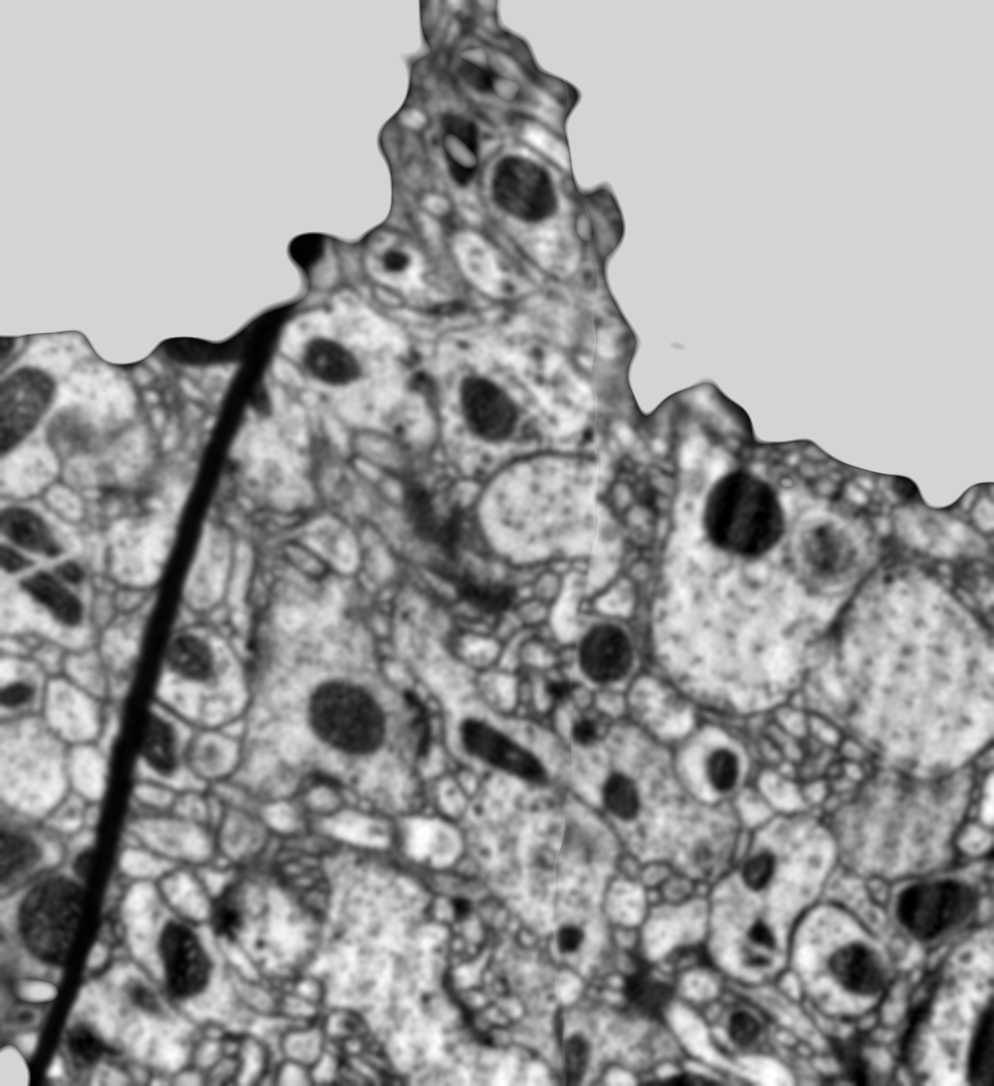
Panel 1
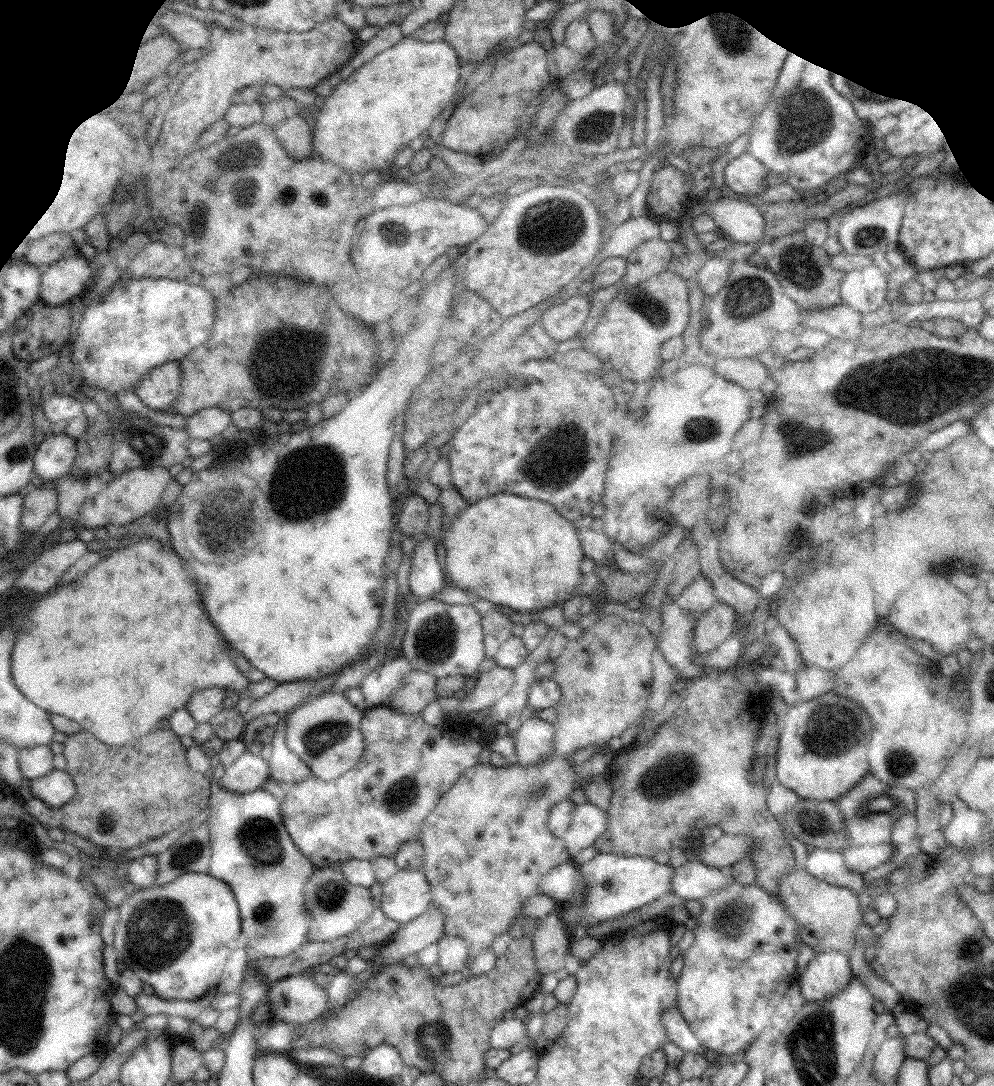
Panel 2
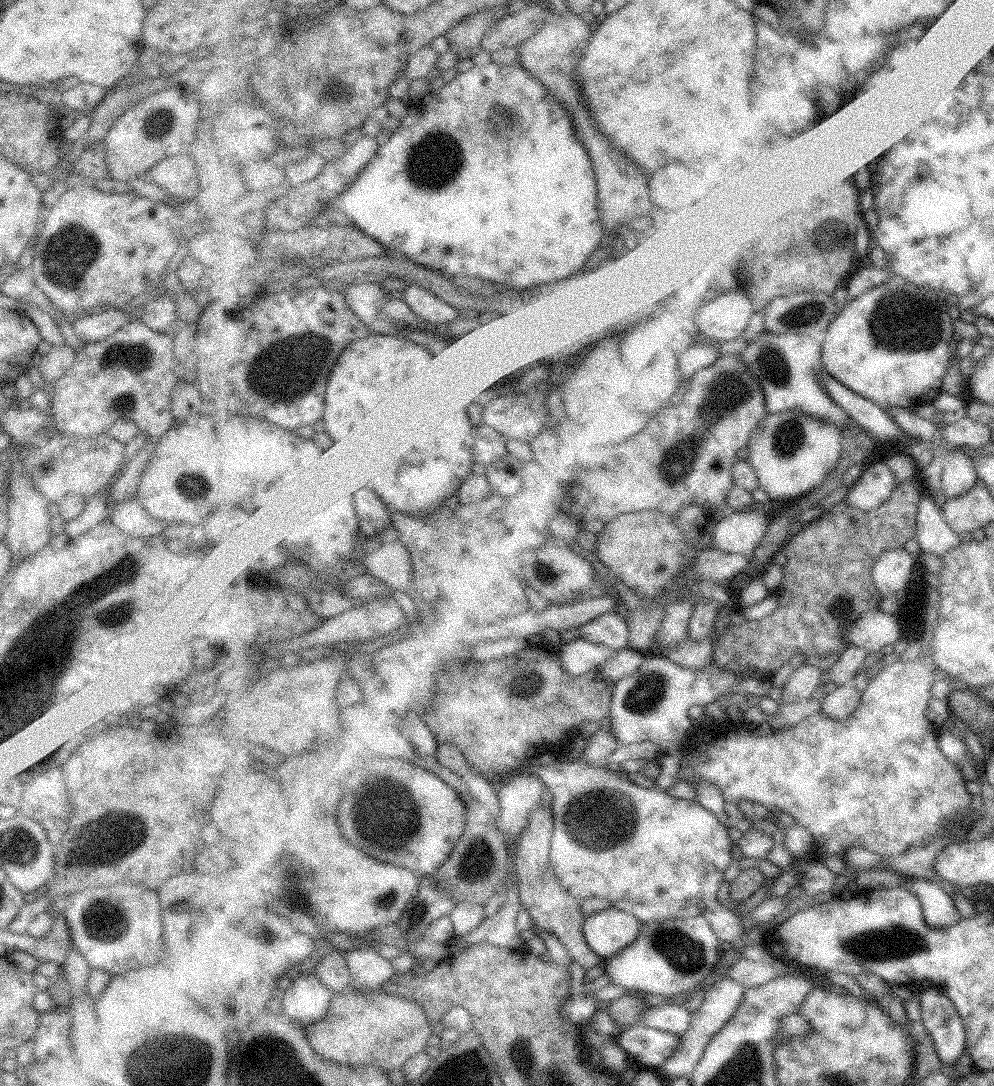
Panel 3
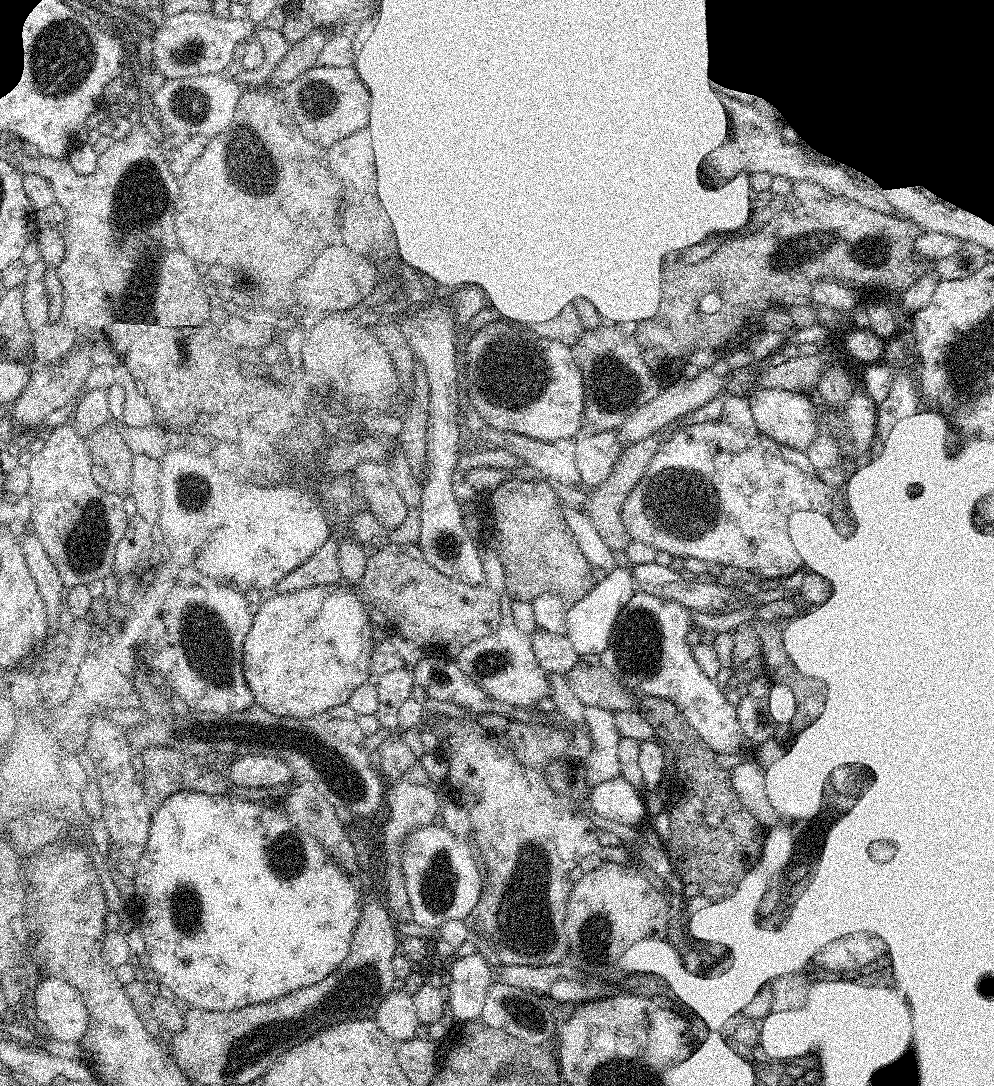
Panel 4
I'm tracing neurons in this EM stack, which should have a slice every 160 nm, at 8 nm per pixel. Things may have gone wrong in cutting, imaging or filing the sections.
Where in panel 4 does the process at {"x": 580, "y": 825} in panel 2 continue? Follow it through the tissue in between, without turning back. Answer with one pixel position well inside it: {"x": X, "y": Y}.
{"x": 550, "y": 611}

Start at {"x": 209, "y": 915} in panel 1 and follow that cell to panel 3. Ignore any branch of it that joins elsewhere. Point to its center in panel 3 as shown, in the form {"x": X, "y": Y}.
{"x": 609, "y": 932}

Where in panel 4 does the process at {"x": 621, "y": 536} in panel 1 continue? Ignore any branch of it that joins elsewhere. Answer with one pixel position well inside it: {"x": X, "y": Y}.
{"x": 305, "y": 652}

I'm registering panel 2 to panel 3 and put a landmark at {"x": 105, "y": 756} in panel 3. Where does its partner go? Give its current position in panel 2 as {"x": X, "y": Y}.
{"x": 960, "y": 455}

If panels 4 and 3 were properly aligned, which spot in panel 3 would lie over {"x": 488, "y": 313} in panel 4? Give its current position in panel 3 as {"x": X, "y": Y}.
{"x": 330, "y": 857}

